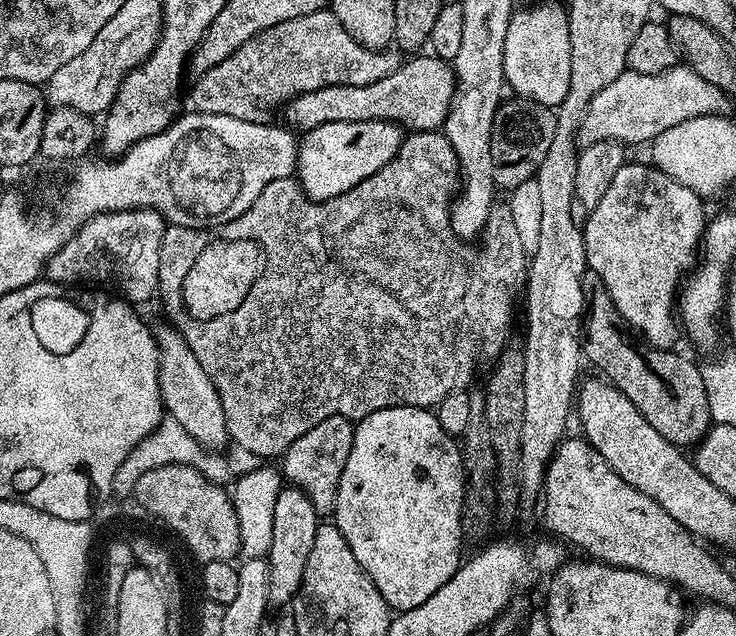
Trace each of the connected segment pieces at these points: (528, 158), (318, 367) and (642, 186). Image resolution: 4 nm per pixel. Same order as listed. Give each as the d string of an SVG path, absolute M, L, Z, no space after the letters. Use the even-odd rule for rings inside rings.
M505 99L496 109L490 138L492 178L499 187L501 184L505 190L514 189L535 177L546 150L550 148L556 129L556 113L553 109L533 100L511 99Z
M437 130L434 132L413 132L409 131L407 135L401 139L399 148L389 158L389 161L386 162L377 172L370 174L370 178L366 178L362 182L358 182L358 186L354 186L350 190L346 190L342 194L338 194L334 198L329 200L315 201L308 199L303 192L296 190L294 191L294 184L291 179L286 180L275 180L270 182L270 186L266 186L258 198L254 198L252 205L245 210L238 218L229 220L227 224L222 224L216 227L213 227L211 230L192 230L186 228L176 228L174 234L180 240L169 239L165 243L164 247L160 250L160 286L158 289L159 295L162 297L164 295L164 308L168 311L168 316L171 323L174 325L176 331L180 332L186 338L186 342L190 346L190 350L194 350L194 358L198 358L198 362L202 362L202 370L206 370L206 378L210 378L210 382L214 386L214 390L218 394L218 398L222 402L222 410L224 411L224 420L228 424L227 429L227 439L232 441L237 447L245 448L248 452L253 452L258 458L264 458L264 456L276 456L276 458L283 457L284 451L289 448L292 443L300 438L302 434L306 434L306 430L310 430L310 426L318 426L318 422L322 422L322 418L330 418L331 416L346 416L349 420L353 422L358 422L364 416L369 416L372 412L377 412L383 408L393 408L394 406L414 406L415 408L426 408L429 410L435 409L436 405L442 402L442 398L446 398L446 394L451 392L458 392L464 389L467 389L469 386L468 383L476 376L476 363L480 359L488 360L487 362L495 361L496 357L500 355L501 352L505 351L506 345L509 343L508 335L512 332L512 315L517 314L518 312L518 297L523 293L527 282L528 282L528 261L530 259L529 253L524 252L522 248L520 235L517 233L517 227L514 226L513 215L508 206L499 206L493 207L491 212L488 215L488 221L484 226L490 226L492 224L492 234L496 234L502 242L502 248L498 248L498 254L492 256L492 272L478 272L478 280L476 282L470 282L470 292L438 292L438 288L442 288L442 284L418 284L414 280L414 272L420 272L420 260L416 260L416 268L414 268L414 262L412 262L412 268L408 262L400 262L404 260L408 254L404 254L402 250L396 252L398 248L392 248L392 240L396 236L392 236L392 226L404 226L406 230L410 230L408 222L412 220L412 228L414 228L414 222L418 224L418 166L420 166L420 188L426 196L426 174L428 174L428 198L436 198L438 196L438 206L440 202L447 202L449 205L453 203L454 193L458 188L458 181L461 179L462 171L460 169L460 163L458 158L454 154L454 146L450 146L450 142L447 138L444 137L443 131Z
M625 162L614 174L606 194L583 221L584 249L588 268L606 286L625 325L637 328L649 348L672 348L676 328L678 332L678 289L702 248L705 201L648 164Z

